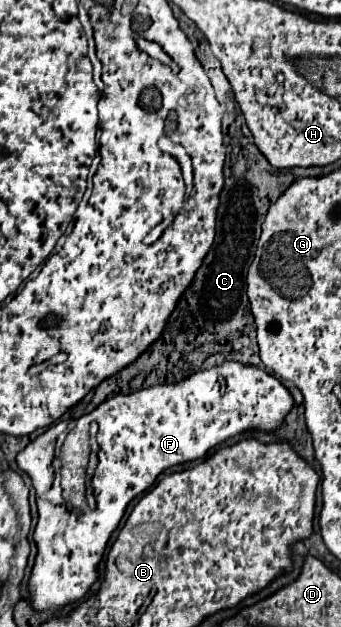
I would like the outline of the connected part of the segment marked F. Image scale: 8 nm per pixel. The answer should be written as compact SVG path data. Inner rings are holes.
M224 361L218 367L198 371L174 385L154 385L138 393L116 395L104 401L94 409L96 421L100 423L98 471L92 477L96 497L94 511L86 511L90 509L86 489L84 499L64 499L64 507L40 499L40 495L52 487L54 469L50 467L56 437L62 431L60 425L48 427L16 457L18 467L30 475L38 493L38 525L34 529L38 553L28 579L30 607L34 611L62 609L86 597L90 587L98 581L98 565L104 557L106 543L116 531L128 503L144 493L162 471L194 459L204 459L210 449L240 433L274 433L282 427L292 407L294 397L276 377L236 361ZM222 381L226 383L224 389Z

